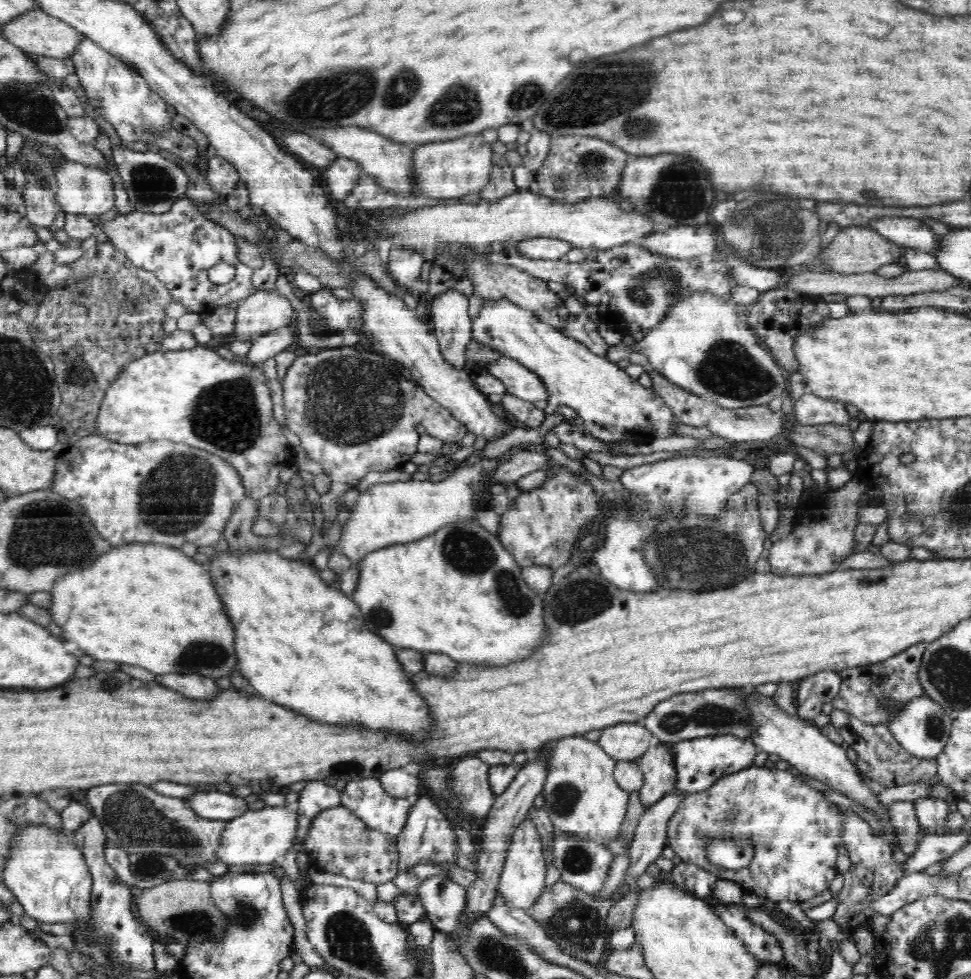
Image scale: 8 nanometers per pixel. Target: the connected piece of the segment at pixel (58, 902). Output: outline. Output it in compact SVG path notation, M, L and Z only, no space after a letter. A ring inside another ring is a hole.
M29 824L12 837L9 852L3 881L22 904L23 912L39 922L68 923L78 928L74 936L84 940L91 914L93 880L83 851L75 846L72 834L44 824Z

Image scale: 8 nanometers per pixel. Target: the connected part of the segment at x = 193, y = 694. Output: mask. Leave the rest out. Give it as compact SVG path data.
M160 674L156 675L164 686L184 694L186 698L216 698L216 690L220 690L212 679L208 680L199 674Z

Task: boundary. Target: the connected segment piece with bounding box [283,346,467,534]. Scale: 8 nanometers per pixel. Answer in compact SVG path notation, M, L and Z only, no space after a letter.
M348 346L297 356L283 378L283 408L287 427L299 436L304 454L323 466L323 474L331 480L330 491L320 498L319 505L324 514L322 534L334 524L336 514L342 510L341 496L357 489L358 481L368 472L402 470L416 454L418 442L424 434L444 442L458 443L467 433L467 427L447 407L440 406L422 386L402 375L397 362L384 355L358 352Z

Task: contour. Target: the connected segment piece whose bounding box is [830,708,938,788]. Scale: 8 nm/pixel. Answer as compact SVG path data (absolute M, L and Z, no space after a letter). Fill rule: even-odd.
M834 708L831 716L831 724L846 744L849 751L856 756L857 768L860 773L876 780L887 788L900 787L914 782L926 782L926 780L935 780L937 776L938 764L935 758L924 760L913 757L896 740L887 724L878 726L869 726L854 716Z

